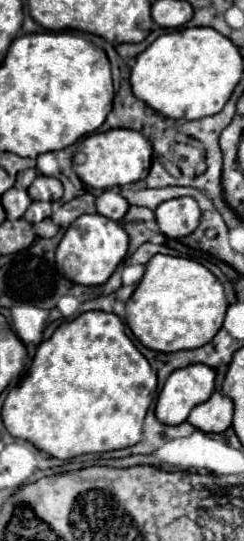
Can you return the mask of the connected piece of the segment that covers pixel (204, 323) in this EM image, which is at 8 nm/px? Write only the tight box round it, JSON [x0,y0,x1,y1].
[125,255,227,351]

